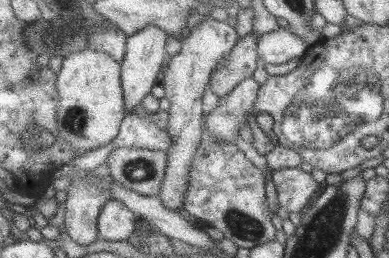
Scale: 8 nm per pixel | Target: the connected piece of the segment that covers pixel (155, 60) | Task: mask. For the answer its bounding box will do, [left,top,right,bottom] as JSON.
[120,25,171,116]

